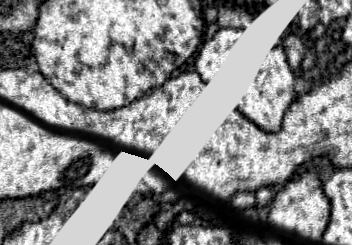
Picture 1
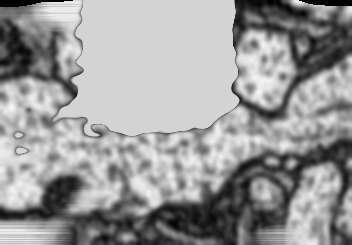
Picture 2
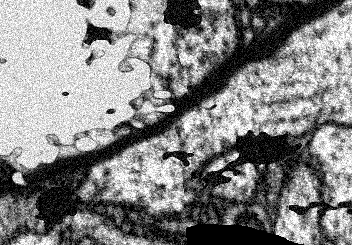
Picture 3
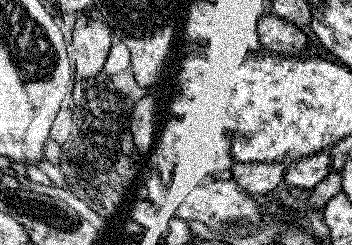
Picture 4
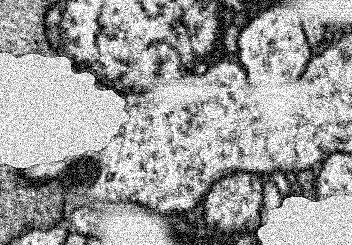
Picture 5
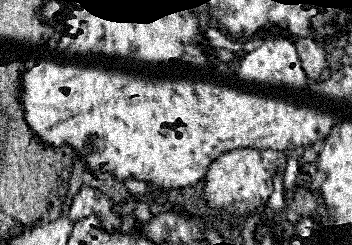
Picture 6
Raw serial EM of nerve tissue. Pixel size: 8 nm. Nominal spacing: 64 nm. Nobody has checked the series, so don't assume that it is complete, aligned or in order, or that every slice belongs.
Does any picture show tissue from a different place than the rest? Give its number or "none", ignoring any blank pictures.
4

